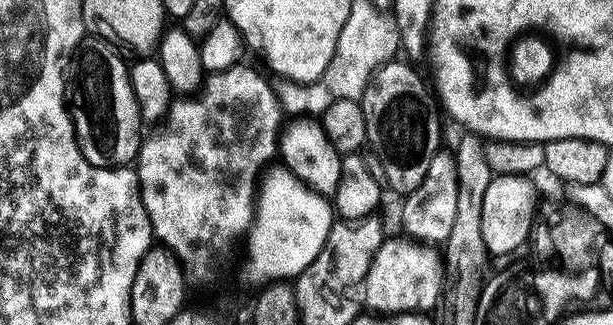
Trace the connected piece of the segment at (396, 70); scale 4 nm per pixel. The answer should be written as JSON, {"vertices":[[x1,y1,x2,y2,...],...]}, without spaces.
{"vertices":[[384,63,375,72,363,92,361,103,367,123,367,144,385,168,387,188,406,194,417,190,417,186,425,182,425,174,429,174,429,162,433,162,435,153,440,151,440,109,429,88,427,93,422,78,409,65,399,63]]}

